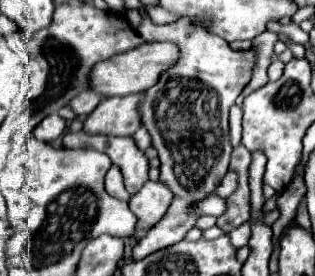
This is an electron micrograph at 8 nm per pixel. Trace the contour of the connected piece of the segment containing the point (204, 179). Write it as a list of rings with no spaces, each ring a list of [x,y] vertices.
[[[144,16],[138,26],[138,34],[146,42],[172,40],[180,48],[180,56],[168,70],[164,70],[164,74],[160,74],[158,82],[146,90],[140,100],[140,120],[152,138],[152,146],[158,150],[160,178],[174,192],[174,202],[166,216],[136,242],[132,260],[146,258],[156,250],[184,240],[186,232],[196,222],[196,216],[188,214],[188,206],[210,196],[228,172],[232,150],[228,110],[242,88],[250,82],[254,66],[252,50],[234,52],[228,42],[212,34],[198,18],[180,18],[170,24],[156,24]]]

